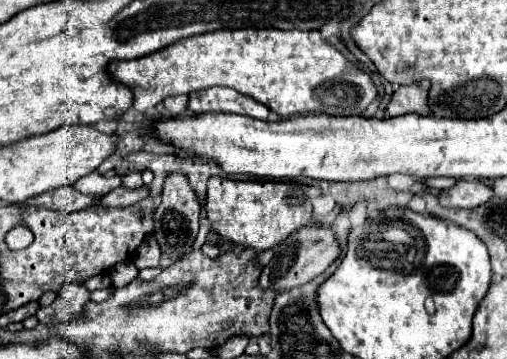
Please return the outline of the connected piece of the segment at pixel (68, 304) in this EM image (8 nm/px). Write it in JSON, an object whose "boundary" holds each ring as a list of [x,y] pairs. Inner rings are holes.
{"boundary":[[[65,283],[57,299],[49,307],[41,307],[37,311],[37,319],[41,323],[65,323],[75,319],[83,305],[89,301],[89,291],[81,283]]]}

